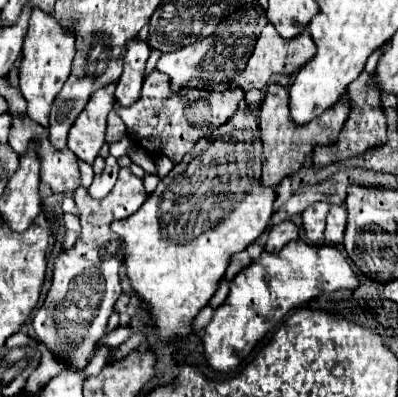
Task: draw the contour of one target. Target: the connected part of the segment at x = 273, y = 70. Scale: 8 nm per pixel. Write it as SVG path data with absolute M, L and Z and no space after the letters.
M266 24L258 42L256 42L256 48L248 60L248 66L242 74L238 74L232 82L232 88L242 88L242 90L252 90L252 88L264 88L270 80L270 76L274 74L296 74L300 70L300 66L304 66L308 60L312 60L316 52L316 46L310 38L308 32L300 34L298 38L294 40L284 40L276 28L272 24Z

